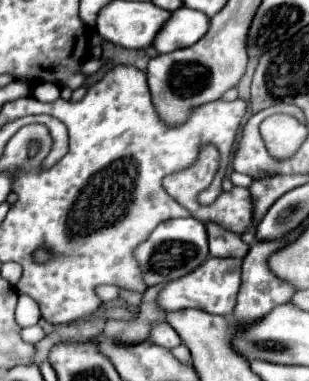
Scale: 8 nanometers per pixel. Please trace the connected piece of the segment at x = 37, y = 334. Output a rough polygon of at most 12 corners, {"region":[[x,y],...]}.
{"region":[[39,325],[23,328],[21,337],[35,344],[45,337]]}

